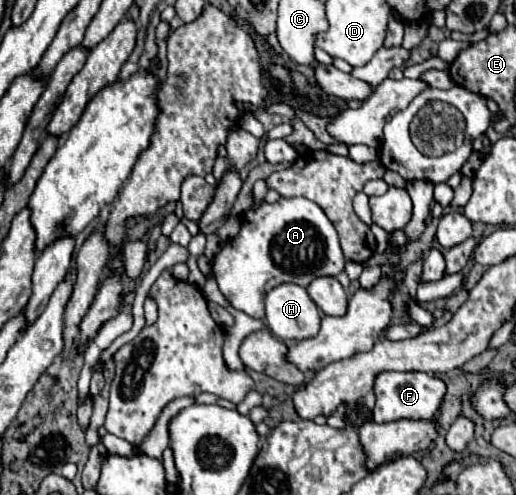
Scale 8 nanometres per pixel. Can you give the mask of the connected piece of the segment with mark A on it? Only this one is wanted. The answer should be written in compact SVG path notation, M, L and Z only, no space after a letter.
M280 198L274 204L260 204L258 210L244 212L240 234L222 244L222 250L212 260L212 274L218 282L220 292L236 310L242 310L252 318L264 320L264 296L268 290L284 282L308 286L314 280L314 276L336 278L344 270L344 262L346 258L338 242L338 232L326 218L324 210L308 198Z

